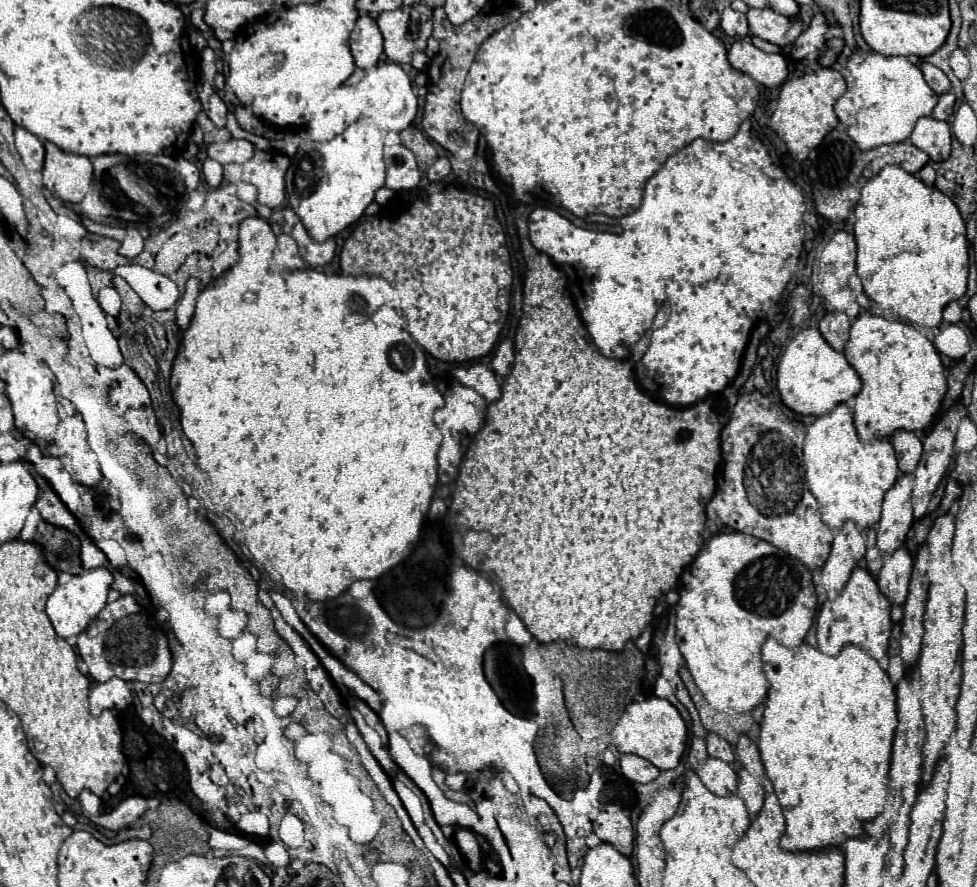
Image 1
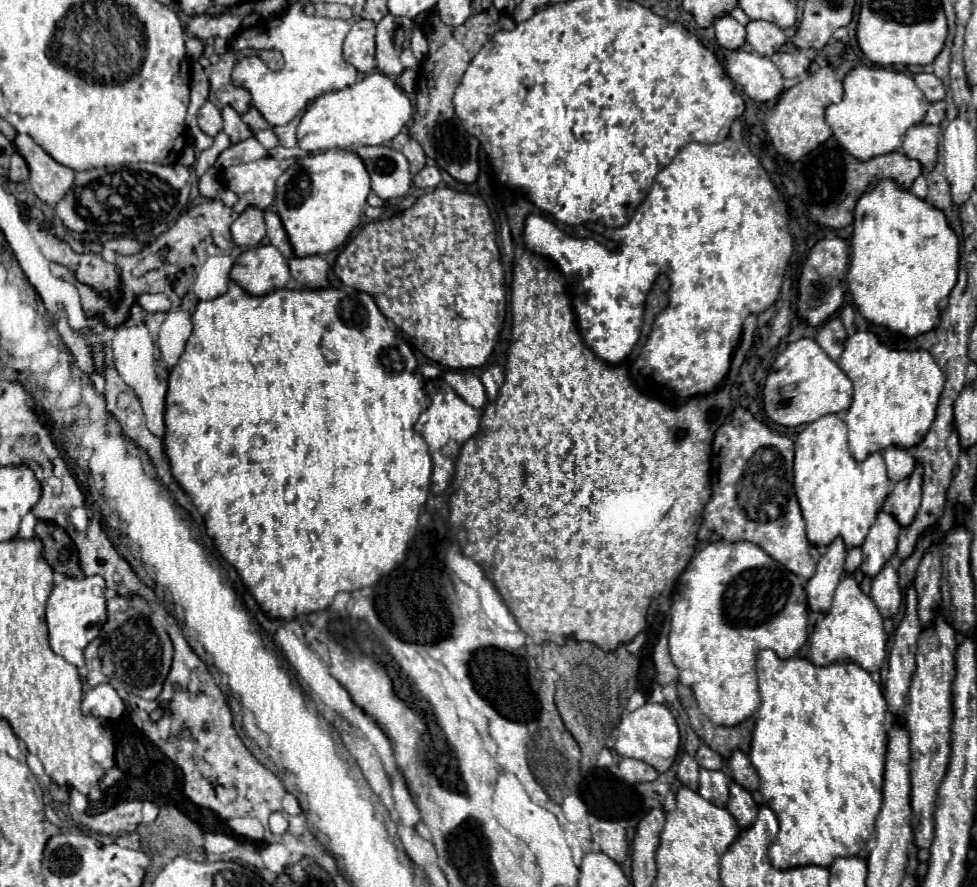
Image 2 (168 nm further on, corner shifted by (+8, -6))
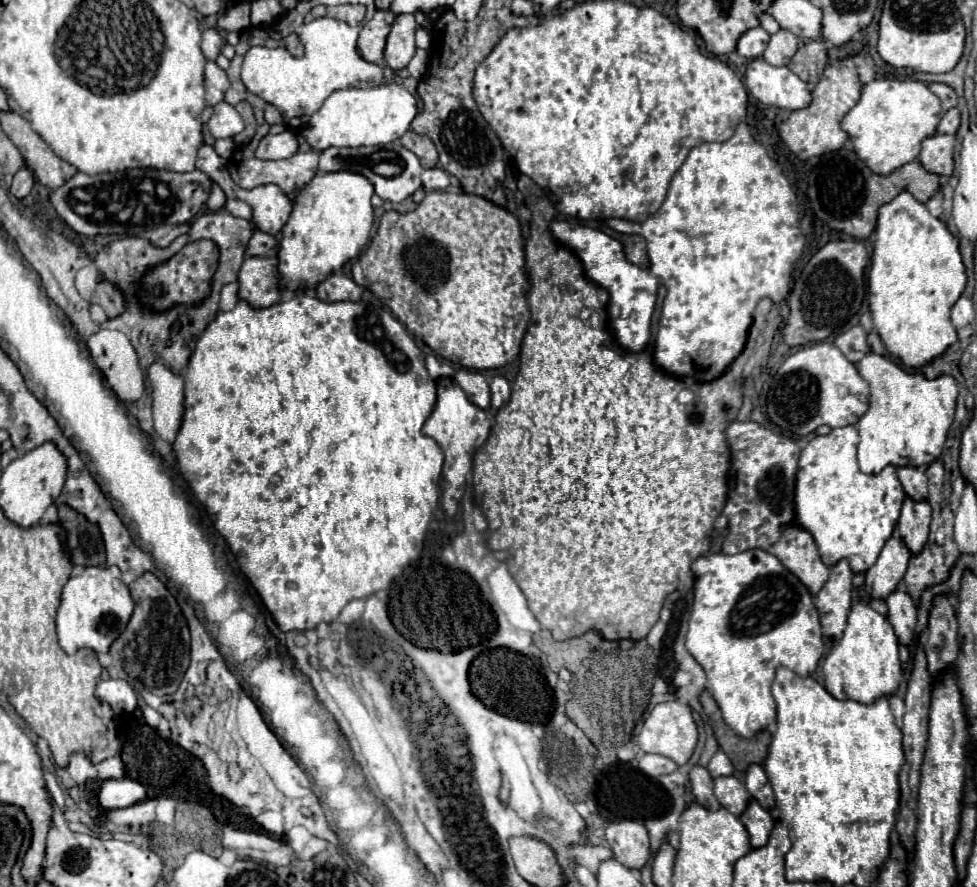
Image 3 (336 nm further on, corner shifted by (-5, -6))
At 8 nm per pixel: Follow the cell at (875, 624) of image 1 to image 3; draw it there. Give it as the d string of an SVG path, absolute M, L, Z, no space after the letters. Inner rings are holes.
M853 600L847 628L831 646L821 666L827 692L839 700L859 700L861 704L869 704L875 696L893 694L901 682L901 660L897 646L897 636L889 618L875 612L865 600Z

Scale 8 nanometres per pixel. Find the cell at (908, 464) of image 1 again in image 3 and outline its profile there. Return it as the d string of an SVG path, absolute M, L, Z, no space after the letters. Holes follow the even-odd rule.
M899 466L897 468L899 482L903 484L903 490L913 500L925 500L927 498L927 476L923 468L917 466Z

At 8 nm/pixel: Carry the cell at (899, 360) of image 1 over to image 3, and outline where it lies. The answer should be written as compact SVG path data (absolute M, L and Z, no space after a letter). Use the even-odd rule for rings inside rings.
M873 350L857 362L857 370L871 388L869 410L857 422L861 436L859 468L865 474L875 474L887 464L927 466L931 460L937 460L953 422L957 380L947 374L935 380L927 380L923 374L907 374L901 366Z

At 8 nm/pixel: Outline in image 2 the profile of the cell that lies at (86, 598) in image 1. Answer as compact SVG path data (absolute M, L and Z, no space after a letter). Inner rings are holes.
M84 576L84 578L64 578L52 588L46 606L46 624L48 624L48 642L54 654L66 658L76 666L84 666L84 648L98 636L102 624L106 624L106 582L102 576Z

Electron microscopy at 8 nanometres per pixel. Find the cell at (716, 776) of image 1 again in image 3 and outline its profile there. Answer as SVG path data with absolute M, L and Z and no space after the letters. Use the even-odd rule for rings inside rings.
M719 776L715 778L715 796L723 808L727 808L731 814L739 816L743 808L747 806L747 800L751 798L743 782L735 776Z

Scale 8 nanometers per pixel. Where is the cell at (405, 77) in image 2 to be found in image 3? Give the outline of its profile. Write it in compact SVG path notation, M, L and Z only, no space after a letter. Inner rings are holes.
M417 50L417 54L415 54L415 58L409 62L409 66L407 66L407 70L409 70L409 76L413 76L415 80L423 80L425 78L425 74L429 72L429 68L427 68L427 52L425 50Z

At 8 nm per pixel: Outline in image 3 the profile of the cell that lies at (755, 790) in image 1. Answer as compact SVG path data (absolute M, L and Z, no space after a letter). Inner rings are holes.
M755 798L747 804L745 812L739 818L751 836L753 848L767 844L767 810Z

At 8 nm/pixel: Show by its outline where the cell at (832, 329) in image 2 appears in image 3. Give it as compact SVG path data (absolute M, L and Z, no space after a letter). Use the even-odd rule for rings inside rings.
M853 326L847 332L839 334L833 344L845 354L845 358L849 362L859 362L867 352L869 352L869 344L867 344L867 334L861 326Z

